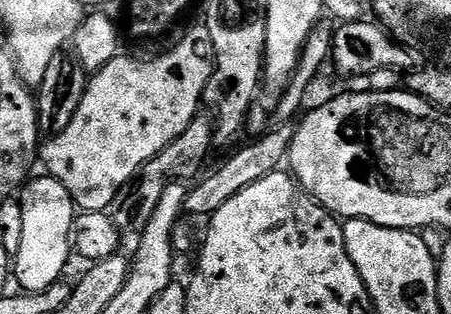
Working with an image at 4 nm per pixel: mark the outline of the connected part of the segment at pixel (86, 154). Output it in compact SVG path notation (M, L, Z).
M205 26L189 29L184 34L183 41L176 48L171 48L164 56L155 56L152 60L134 60L131 56L117 55L115 59L111 60L104 68L88 79L87 89L81 98L81 106L77 106L77 114L73 114L73 122L69 122L69 126L65 126L65 130L61 134L50 137L42 145L41 164L47 167L44 168L46 175L51 176L57 182L61 182L71 191L71 197L79 212L107 212L111 207L113 198L121 190L121 186L128 184L151 159L157 154L161 154L161 150L165 150L165 146L169 146L169 142L173 142L185 131L185 126L189 126L189 122L193 122L195 116L200 115L201 105L203 104L203 91L211 81L211 73L214 70L215 51L213 50L213 38L209 38L209 30Z

